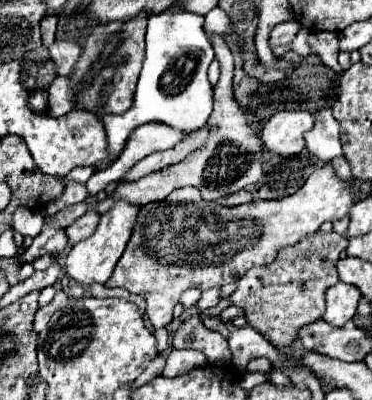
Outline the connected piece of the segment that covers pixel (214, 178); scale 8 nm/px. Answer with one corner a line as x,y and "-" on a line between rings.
219,34
211,36
211,46
215,50
215,58
221,64
221,76
219,82
213,86
213,114
209,118
209,124
213,124
213,136
205,142
205,148
199,148
193,152
193,156
185,158
183,162
175,164
173,168
167,166
161,172
153,172
149,176
143,176
137,182
125,182
117,184
112,196
107,196
103,201
96,202
96,210
104,214
111,208
115,200
131,200
137,206
165,200
169,192
183,188
183,186
197,186
203,190
203,200
217,200
221,196
233,194
243,190
245,186
251,186
261,176
261,138
259,130
253,130
249,126
249,120
243,116
241,108
235,104
233,98
233,54
225,40

